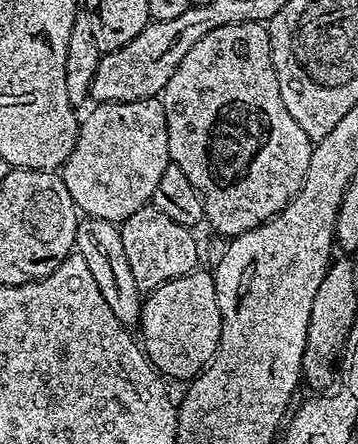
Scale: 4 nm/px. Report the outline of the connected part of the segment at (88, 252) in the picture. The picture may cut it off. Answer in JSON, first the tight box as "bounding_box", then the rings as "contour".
{"bounding_box":[76,218,143,329],"contour":[[[83,218],[78,224],[76,233],[76,251],[88,261],[88,270],[96,280],[96,286],[104,296],[108,309],[127,329],[139,326],[142,317],[143,292],[136,289],[136,281],[132,278],[132,269],[128,265],[128,257],[124,257],[124,241],[121,230],[115,224],[103,219]]]}

